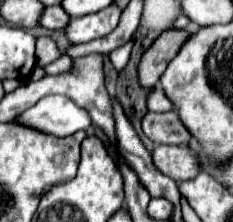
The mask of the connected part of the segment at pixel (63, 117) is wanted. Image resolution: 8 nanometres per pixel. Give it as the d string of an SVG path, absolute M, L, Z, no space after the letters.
M47 95L37 105L29 107L29 111L23 111L17 121L55 137L67 137L93 127L89 113L65 95Z

